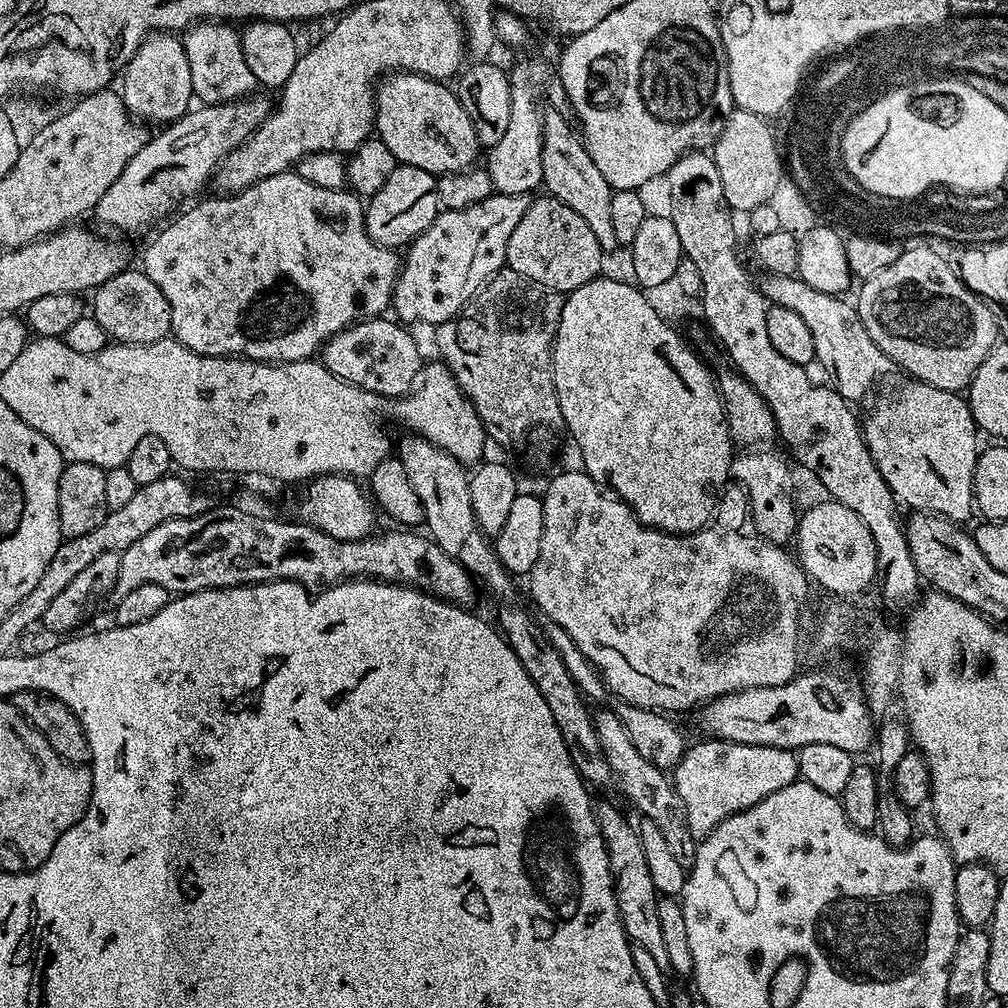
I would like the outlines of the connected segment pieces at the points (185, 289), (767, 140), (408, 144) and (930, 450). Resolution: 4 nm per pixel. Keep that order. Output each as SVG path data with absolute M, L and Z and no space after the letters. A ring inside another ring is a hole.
M295 170L279 172L270 178L262 178L249 188L231 194L216 194L213 200L204 200L193 208L185 207L180 217L169 219L164 229L153 238L144 252L142 270L166 294L170 302L172 319L171 335L174 339L203 356L239 356L250 360L283 362L285 360L307 360L315 357L331 336L344 328L357 324L359 320L370 320L389 311L396 291L396 273L400 271L401 261L391 248L381 248L368 237L364 225L365 205L361 197L351 190L322 190L314 182L306 182Z
M736 108L729 114L722 134L710 149L711 158L718 166L718 175L722 177L722 190L726 194L726 202L731 206L733 213L747 214L754 210L754 206L769 203L782 177L782 148L781 145L780 148L776 145L776 136L768 124L771 123L765 117Z
M394 71L387 73L374 89L376 98L375 135L386 142L390 154L394 154L397 165L409 164L418 166L418 170L426 170L433 174L445 172L462 172L477 163L476 155L481 155L482 146L478 142L478 134L474 134L474 122L470 122L470 114L460 105L460 99L447 83L429 80L417 72Z
M919 382L907 383L897 392L882 397L876 408L869 410L868 417L863 417L862 431L866 446L882 478L886 478L886 486L890 486L893 496L905 509L908 507L912 508L908 510L916 512L931 512L933 516L964 522L964 519L974 512L972 483L978 455L978 429L970 406L963 395L955 392L938 390L934 386Z

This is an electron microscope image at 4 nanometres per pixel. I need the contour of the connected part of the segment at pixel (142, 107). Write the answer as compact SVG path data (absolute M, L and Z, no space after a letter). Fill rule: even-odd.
M163 30L149 32L135 54L123 65L122 76L123 72L124 85L119 85L118 91L135 119L149 125L167 126L189 111L194 100L190 62L186 62L184 42L179 35Z

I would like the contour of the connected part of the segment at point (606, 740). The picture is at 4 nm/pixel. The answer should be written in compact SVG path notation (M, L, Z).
M612 709L597 711L594 716L596 733L599 736L599 744L603 747L607 762L615 776L617 785L623 794L634 804L635 808L645 819L654 822L661 831L662 838L669 844L674 858L687 872L694 864L696 857L697 839L689 830L688 815L685 814L685 803L678 797L676 787L671 783L669 775L658 767L655 767L649 759L643 758L642 754L634 747L630 740L629 731L621 722L619 715Z

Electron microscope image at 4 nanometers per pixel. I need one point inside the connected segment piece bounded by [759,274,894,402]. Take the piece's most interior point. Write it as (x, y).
(840, 341)

